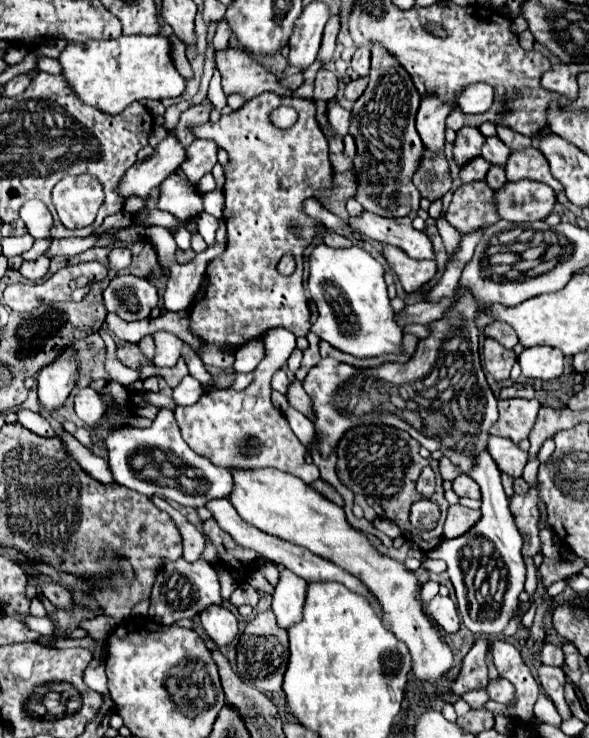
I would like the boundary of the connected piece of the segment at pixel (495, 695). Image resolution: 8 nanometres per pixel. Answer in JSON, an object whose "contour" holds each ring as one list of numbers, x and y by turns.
{"contour":[[498,678,498,680,490,680,488,686,486,686,486,692,490,696,490,700,494,702,500,702,500,704,508,704,512,702,512,696,514,696,514,688,508,680,504,678]]}

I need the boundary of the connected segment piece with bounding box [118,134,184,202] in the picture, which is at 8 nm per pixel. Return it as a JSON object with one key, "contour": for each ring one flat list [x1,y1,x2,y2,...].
{"contour":[[168,134,166,140,158,144,152,156,142,162,136,162,126,170,126,174,118,182,118,194,124,196,124,202,130,196,140,196,148,202,148,196,154,188,158,188,184,160,184,148,176,142,174,136]]}

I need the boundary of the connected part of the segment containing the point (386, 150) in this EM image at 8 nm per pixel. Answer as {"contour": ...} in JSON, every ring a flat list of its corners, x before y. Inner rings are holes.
{"contour":[[372,48,372,66,370,66,370,82,364,94,354,102,352,120,350,120,350,136,356,142,356,156,354,156,354,176,356,176,356,200,362,204,364,210,374,212,386,218,408,216,408,212,418,210,420,192,412,184,414,172,422,164,424,146,420,148,420,136,416,132,416,112,420,106,420,96,408,76,408,72,384,52,384,48]]}

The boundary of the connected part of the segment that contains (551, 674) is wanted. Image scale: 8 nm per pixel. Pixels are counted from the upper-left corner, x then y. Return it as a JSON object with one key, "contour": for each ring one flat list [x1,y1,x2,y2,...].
{"contour":[[546,664,538,666,538,682,544,688,544,692,552,698,552,702,558,708,558,714,562,716,562,720,572,718,572,712,564,700,564,684,566,684,566,676,562,672,562,668,552,668]]}

